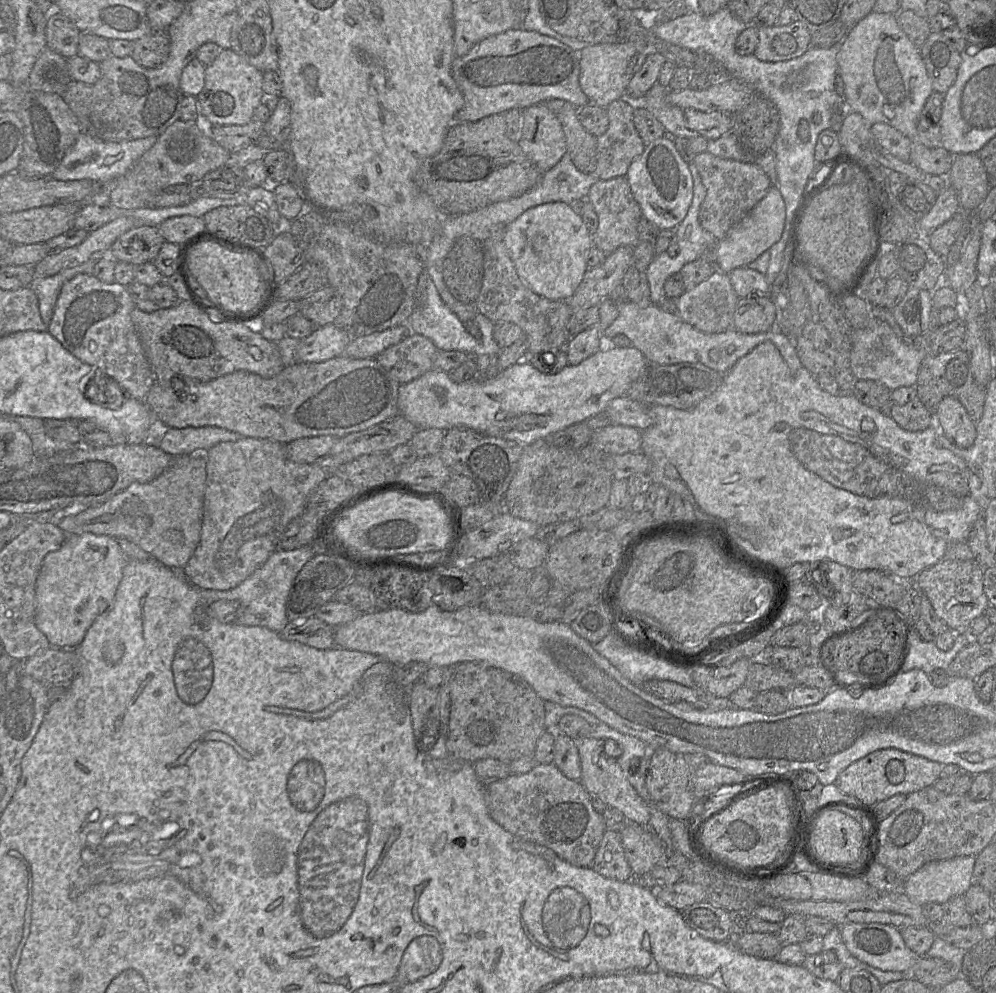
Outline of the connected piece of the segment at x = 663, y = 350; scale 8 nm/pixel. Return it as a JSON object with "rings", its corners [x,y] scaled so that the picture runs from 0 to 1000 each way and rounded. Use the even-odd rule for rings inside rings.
{"rings":[[[633,303],[619,307],[619,320],[606,332],[605,340],[614,342],[620,336],[629,337],[634,342],[636,349],[645,354],[652,367],[704,366],[716,373],[729,376],[743,361],[754,354],[759,348],[773,343],[782,352],[795,375],[799,375],[805,370],[795,342],[778,330],[758,336],[748,336],[737,331],[712,336],[698,331],[687,324],[679,315],[669,314],[658,305],[649,309],[643,309]],[[733,347],[737,348],[737,353],[732,356],[730,349]],[[716,350],[720,350],[724,355],[724,360],[720,364],[714,363],[712,360],[712,353]]]}

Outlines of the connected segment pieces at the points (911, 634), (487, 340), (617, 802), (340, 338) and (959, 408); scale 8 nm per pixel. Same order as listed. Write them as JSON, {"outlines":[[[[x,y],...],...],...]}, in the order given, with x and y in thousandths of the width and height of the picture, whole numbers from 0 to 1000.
{"outlines":[[[[912,626],[910,633],[912,634],[912,647],[906,677],[925,674],[934,679],[940,674],[950,675],[962,657],[978,646],[973,635],[971,637],[960,637],[956,653],[952,656],[946,656],[941,653],[938,646],[926,645],[918,630],[913,630]]],[[[433,280],[428,282],[428,301],[425,305],[417,308],[410,320],[410,328],[414,335],[425,337],[431,340],[441,352],[459,352],[482,358],[499,358],[503,350],[495,340],[496,325],[480,314],[477,323],[484,334],[484,340],[473,337],[465,324],[444,302],[436,284]]],[[[586,742],[577,746],[583,768],[582,788],[586,794],[601,802],[610,812],[622,816],[632,828],[649,831],[653,825],[653,811],[640,799],[620,769],[624,750],[613,743]]],[[[334,325],[318,329],[298,349],[298,366],[321,366],[340,360],[352,344],[352,338]]],[[[951,399],[946,402],[936,415],[936,429],[943,431],[963,451],[973,451],[979,445],[979,425],[960,400]]]]}

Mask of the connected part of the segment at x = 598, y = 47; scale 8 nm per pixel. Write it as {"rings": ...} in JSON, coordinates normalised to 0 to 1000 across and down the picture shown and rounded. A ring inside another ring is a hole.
{"rings":[[[647,39],[628,43],[594,44],[583,50],[581,84],[592,104],[608,109],[615,102],[629,98],[635,78],[645,67],[654,50]]]}

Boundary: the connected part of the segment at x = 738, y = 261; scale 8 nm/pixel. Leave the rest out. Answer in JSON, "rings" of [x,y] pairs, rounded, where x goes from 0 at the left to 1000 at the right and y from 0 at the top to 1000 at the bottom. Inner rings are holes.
{"rings":[[[774,187],[769,196],[738,226],[730,237],[717,249],[717,268],[732,276],[741,269],[748,269],[778,246],[785,237],[788,225],[788,204],[779,187]]]}

